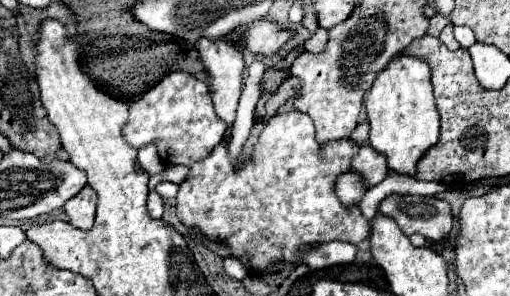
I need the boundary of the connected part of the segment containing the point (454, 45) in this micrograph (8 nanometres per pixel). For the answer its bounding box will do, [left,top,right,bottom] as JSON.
[439,25,459,51]

